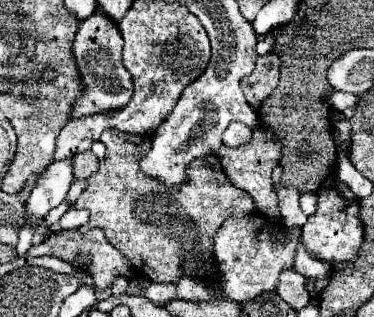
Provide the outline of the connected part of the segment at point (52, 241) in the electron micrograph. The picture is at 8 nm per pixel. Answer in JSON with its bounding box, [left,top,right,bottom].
[27,229,133,289]

